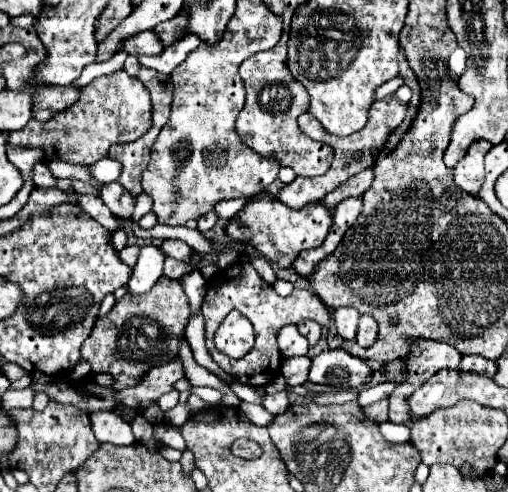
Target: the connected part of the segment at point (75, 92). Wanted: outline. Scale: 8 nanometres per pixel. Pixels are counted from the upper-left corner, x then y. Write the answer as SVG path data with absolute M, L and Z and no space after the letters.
M69 84L67 88L43 86L43 88L39 88L39 92L35 94L35 100L33 100L33 110L31 110L33 118L49 120L59 110L67 110L71 104L75 104L75 100L79 100L79 96L81 96L81 90L75 88L73 84Z

